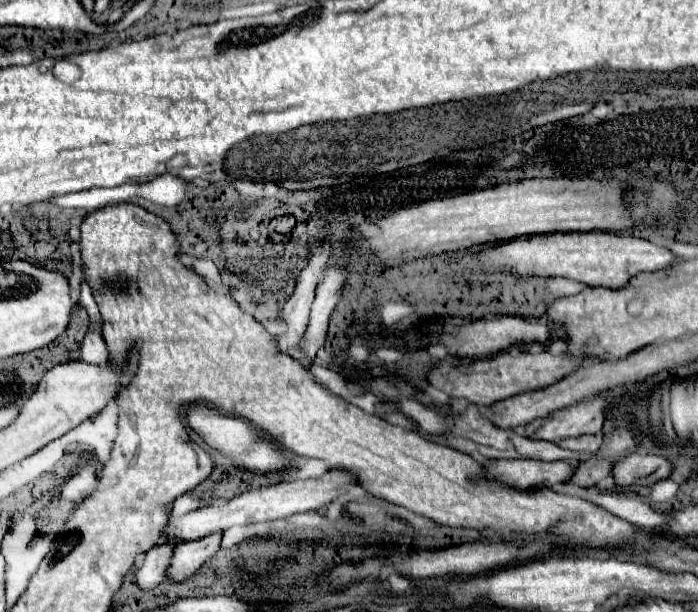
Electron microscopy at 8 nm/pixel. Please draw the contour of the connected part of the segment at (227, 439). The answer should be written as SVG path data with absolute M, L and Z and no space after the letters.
M199 402L199 404L191 404L189 408L183 410L183 420L193 432L197 432L201 436L201 440L209 448L227 456L231 460L231 464L239 470L249 470L253 474L273 474L273 472L285 472L285 470L293 468L293 462L277 448L277 444L259 436L257 430L243 418L219 414L215 408L209 408L203 402Z

